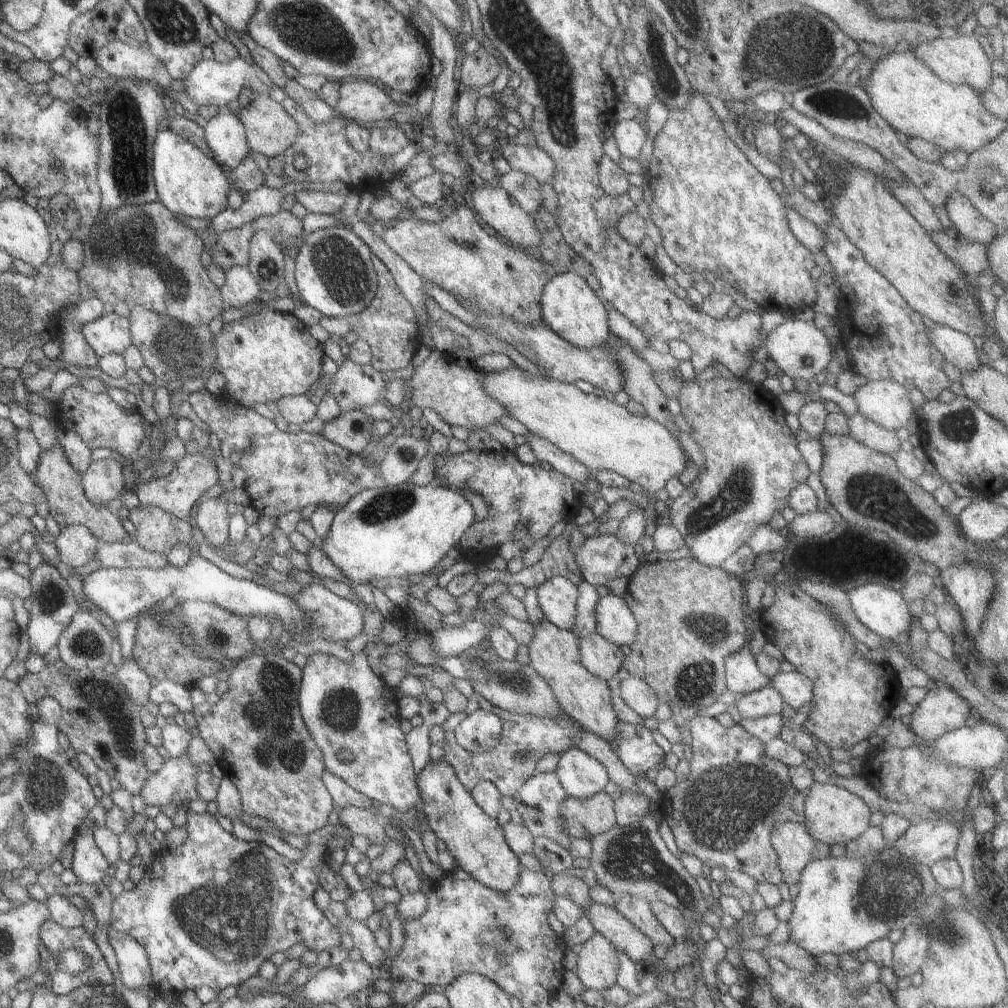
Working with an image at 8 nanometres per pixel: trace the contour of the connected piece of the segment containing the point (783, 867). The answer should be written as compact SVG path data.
M787 821L777 823L769 834L770 846L776 853L776 862L786 885L798 883L803 866L811 860L829 855L830 847L813 840L803 824Z

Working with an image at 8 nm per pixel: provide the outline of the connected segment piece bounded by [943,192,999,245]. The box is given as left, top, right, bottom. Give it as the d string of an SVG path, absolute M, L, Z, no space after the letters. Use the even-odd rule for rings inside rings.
M959 192L947 195L943 205L951 226L969 243L985 245L999 231L991 222L981 217Z

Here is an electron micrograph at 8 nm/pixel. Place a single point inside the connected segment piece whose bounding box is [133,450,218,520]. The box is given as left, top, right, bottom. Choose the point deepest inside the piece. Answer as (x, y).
(176, 493)

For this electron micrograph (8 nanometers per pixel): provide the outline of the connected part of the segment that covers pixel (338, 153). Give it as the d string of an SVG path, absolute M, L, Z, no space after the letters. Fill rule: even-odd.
M286 97L280 103L283 112L287 116L291 116L297 124L297 138L291 142L291 146L287 146L281 158L283 158L283 166L281 166L281 176L289 182L302 183L304 181L316 182L337 182L343 183L345 186L355 188L355 190L367 190L367 193L375 193L384 189L384 185L391 179L396 178L397 174L407 166L407 162L418 154L420 148L413 143L408 143L399 152L391 154L391 156L379 156L369 150L357 151L353 150L345 140L344 129L346 124L342 118L329 118L327 122L315 124L313 120L309 120L298 104ZM295 154L301 154L303 158L307 158L308 167L303 168L301 172L293 170L291 160Z

